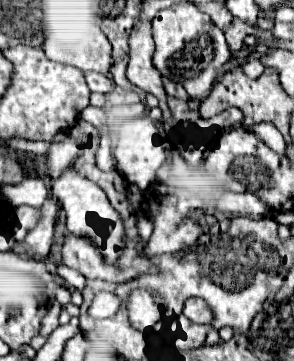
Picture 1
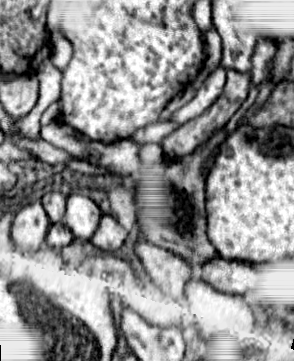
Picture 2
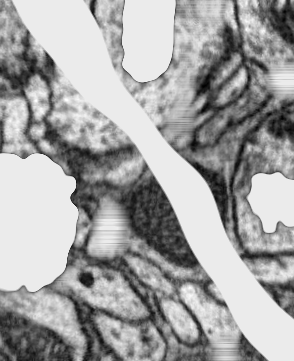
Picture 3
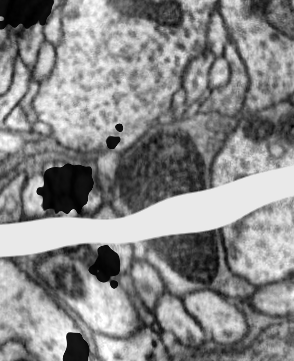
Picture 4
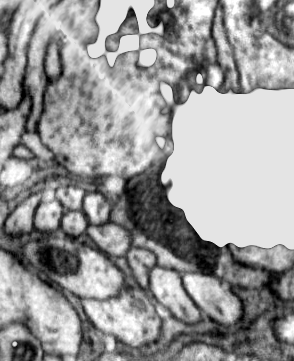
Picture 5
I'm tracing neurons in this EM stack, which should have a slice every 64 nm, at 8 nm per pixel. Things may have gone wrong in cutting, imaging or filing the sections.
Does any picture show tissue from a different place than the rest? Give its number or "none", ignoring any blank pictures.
1

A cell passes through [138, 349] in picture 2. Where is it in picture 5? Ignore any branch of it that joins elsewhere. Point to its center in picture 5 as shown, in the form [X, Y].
[132, 320]

